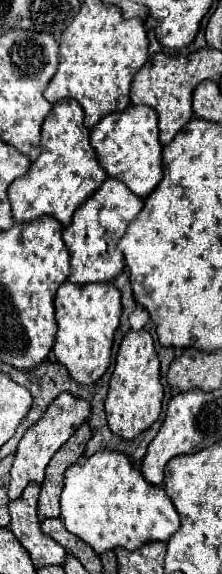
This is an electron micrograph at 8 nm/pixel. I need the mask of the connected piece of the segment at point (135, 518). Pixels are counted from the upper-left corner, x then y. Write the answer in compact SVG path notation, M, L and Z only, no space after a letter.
M110 450L80 458L76 466L66 470L60 508L64 528L86 542L96 554L116 548L134 552L146 542L168 542L180 528L180 518L164 488L148 484L124 454Z

